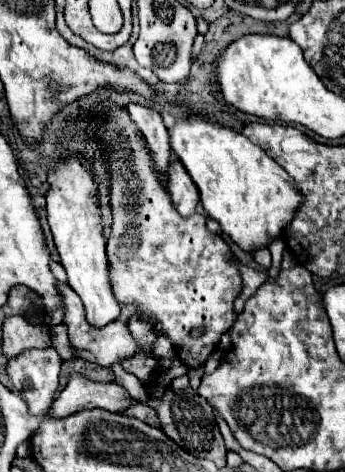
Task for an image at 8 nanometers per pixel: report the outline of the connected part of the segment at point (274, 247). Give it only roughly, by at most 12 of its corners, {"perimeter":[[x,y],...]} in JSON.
{"perimeter":[[274,238],[268,244],[272,254],[270,276],[276,278],[284,252],[284,240]]}

